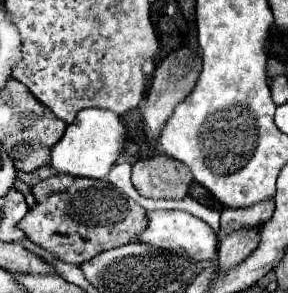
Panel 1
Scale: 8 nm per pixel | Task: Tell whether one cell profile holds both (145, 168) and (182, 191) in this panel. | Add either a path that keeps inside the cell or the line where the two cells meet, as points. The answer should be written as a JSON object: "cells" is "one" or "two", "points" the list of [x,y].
{"cells":"one","points":[[165,176]]}

